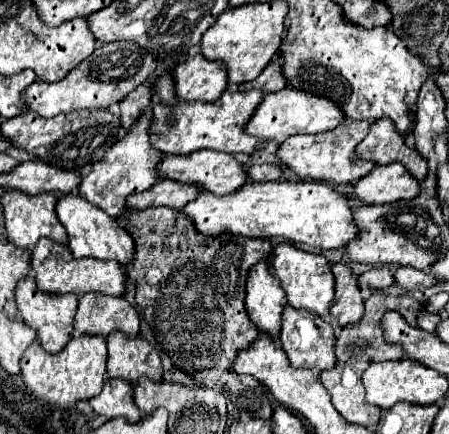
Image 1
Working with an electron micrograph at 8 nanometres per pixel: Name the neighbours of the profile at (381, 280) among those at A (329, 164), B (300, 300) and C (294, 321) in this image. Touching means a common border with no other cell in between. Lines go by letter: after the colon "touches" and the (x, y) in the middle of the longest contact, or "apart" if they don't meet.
A: apart
B: apart
C: apart

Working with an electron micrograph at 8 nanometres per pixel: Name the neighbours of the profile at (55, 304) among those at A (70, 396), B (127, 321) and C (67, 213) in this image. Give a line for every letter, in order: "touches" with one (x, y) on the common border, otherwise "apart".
A: touches (50, 352)
B: touches (74, 315)
C: apart

